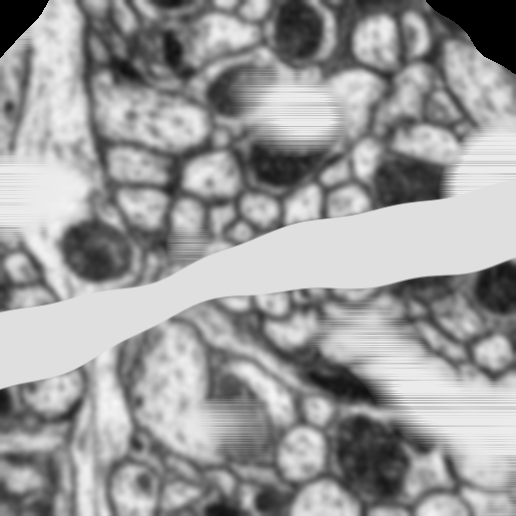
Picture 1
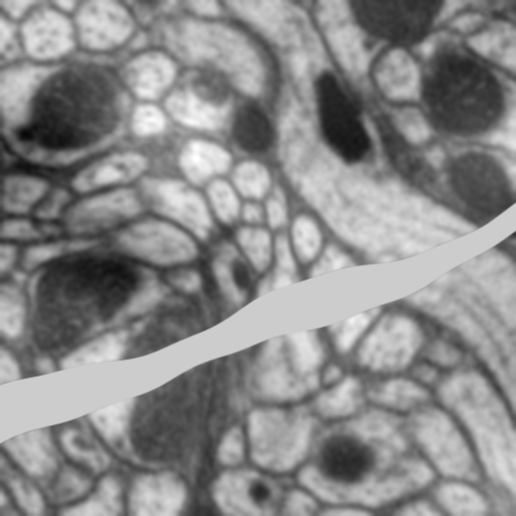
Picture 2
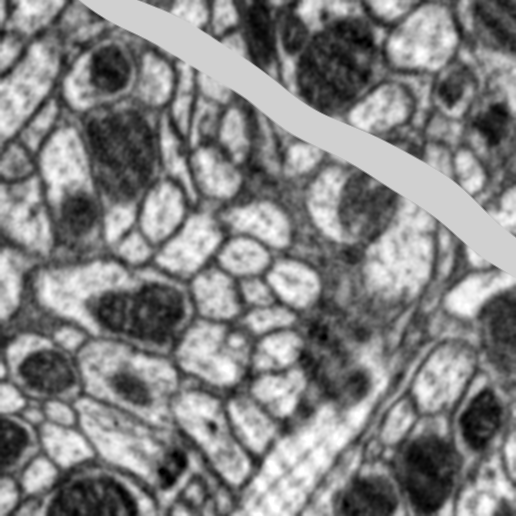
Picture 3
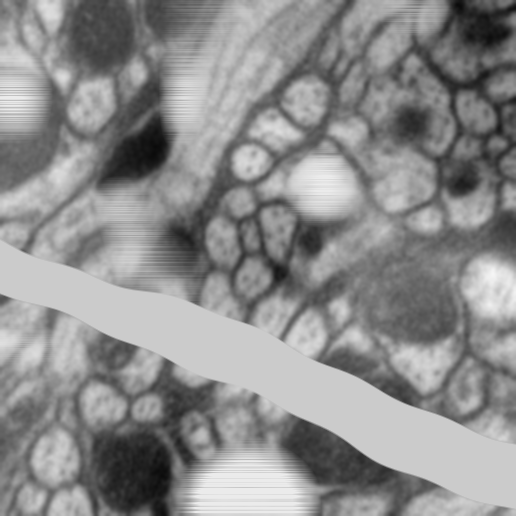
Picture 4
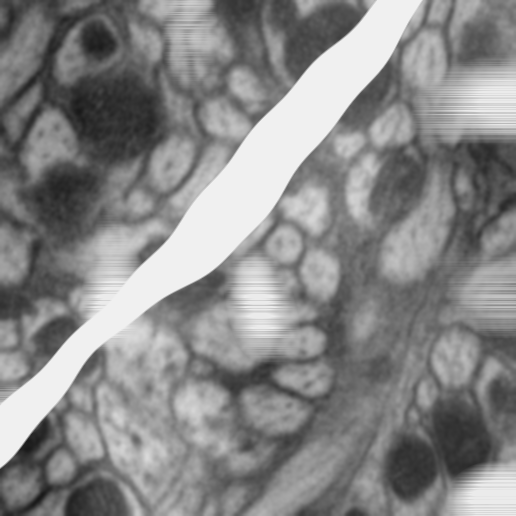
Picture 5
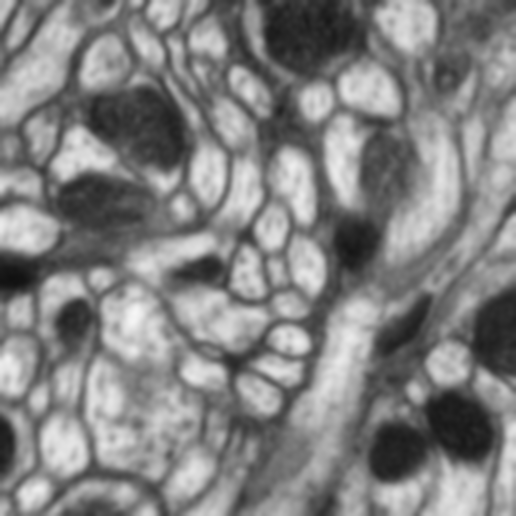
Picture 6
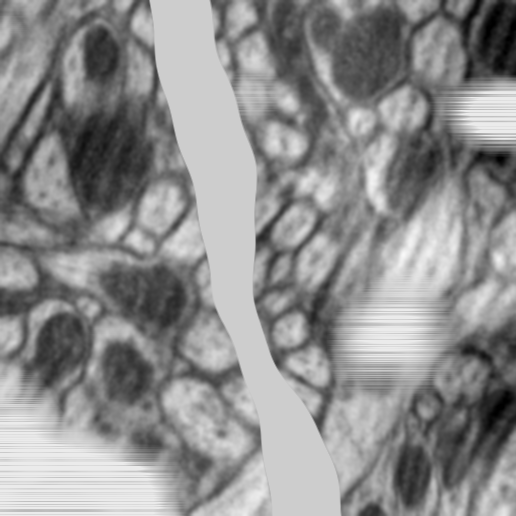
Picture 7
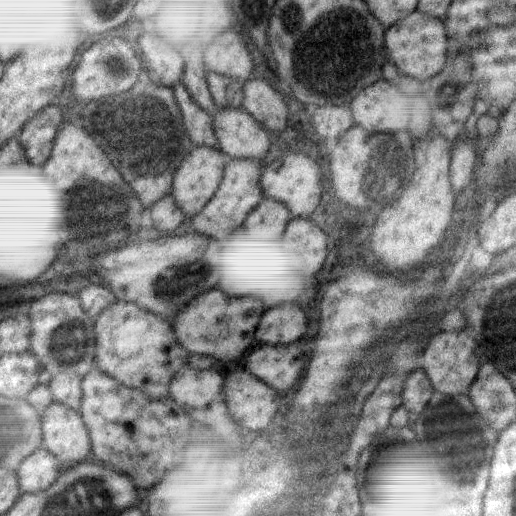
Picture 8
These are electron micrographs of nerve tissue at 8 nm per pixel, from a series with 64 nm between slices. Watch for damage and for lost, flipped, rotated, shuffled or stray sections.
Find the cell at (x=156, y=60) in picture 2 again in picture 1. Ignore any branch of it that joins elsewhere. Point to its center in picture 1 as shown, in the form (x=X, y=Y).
(x=300, y=454)

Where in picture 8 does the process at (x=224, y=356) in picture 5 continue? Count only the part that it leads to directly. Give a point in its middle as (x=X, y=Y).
(x=214, y=324)

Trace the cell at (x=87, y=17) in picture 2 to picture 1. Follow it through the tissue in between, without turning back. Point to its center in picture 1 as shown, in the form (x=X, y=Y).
(x=326, y=512)

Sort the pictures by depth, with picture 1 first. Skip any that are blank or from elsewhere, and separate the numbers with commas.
1, 7, 3, 5, 8, 6, 4, 2

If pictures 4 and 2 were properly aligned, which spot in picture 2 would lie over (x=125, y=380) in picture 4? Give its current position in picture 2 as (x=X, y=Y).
(x=181, y=96)

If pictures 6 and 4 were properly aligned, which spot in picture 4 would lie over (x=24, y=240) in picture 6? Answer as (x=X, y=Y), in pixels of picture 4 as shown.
(x=498, y=270)

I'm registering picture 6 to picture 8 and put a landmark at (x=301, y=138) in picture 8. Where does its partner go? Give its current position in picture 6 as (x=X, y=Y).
(x=288, y=128)

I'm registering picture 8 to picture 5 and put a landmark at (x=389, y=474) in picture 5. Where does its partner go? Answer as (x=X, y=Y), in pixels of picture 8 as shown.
(x=366, y=484)

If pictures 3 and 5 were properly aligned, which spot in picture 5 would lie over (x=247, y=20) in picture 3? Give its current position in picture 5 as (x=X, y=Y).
(x=223, y=7)

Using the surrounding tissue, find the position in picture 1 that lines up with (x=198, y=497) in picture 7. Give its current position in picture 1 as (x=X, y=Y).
(x=95, y=39)

